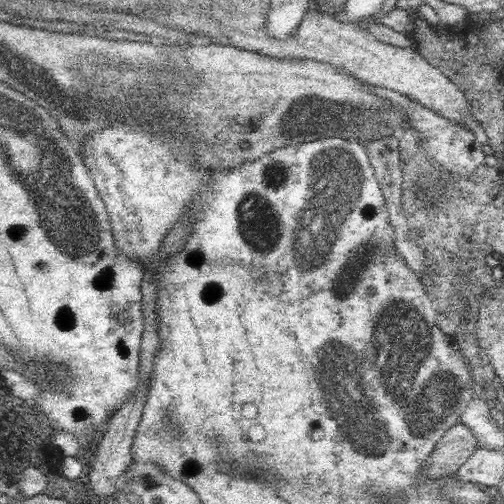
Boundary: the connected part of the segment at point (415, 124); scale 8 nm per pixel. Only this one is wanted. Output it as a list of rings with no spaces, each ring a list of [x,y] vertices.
[[[410,97],[413,102],[410,108],[404,109],[405,117],[407,118],[405,122],[405,129],[420,131],[422,135],[422,145],[424,145],[424,151],[428,152],[428,155],[432,156],[432,159],[436,160],[436,163],[440,163],[440,167],[444,167],[444,170],[450,172],[450,175],[462,175],[462,177],[472,176],[478,168],[484,165],[484,160],[486,160],[486,154],[482,150],[482,143],[478,141],[478,138],[470,131],[470,128],[457,124],[456,122],[451,122],[445,117],[435,113],[430,110],[427,106],[423,104],[414,103],[414,98]]]

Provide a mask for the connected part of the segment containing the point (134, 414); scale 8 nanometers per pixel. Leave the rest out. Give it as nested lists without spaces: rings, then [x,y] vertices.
[[[144,276],[144,282],[142,282],[142,294],[144,294],[144,304],[142,304],[142,312],[145,316],[146,332],[142,336],[142,348],[140,348],[140,384],[136,388],[136,394],[130,396],[116,412],[114,416],[107,422],[107,431],[101,438],[101,441],[96,444],[94,450],[94,457],[90,461],[87,468],[87,488],[92,490],[90,494],[95,494],[96,497],[106,498],[112,496],[116,492],[116,480],[118,476],[128,468],[128,465],[133,461],[132,453],[132,440],[134,440],[134,434],[136,434],[136,428],[140,424],[141,416],[147,403],[147,392],[150,390],[149,378],[151,377],[153,368],[152,363],[155,359],[158,346],[160,346],[160,340],[158,340],[158,330],[156,330],[156,316],[154,316],[154,300],[156,300],[156,286],[152,282],[152,276]]]

